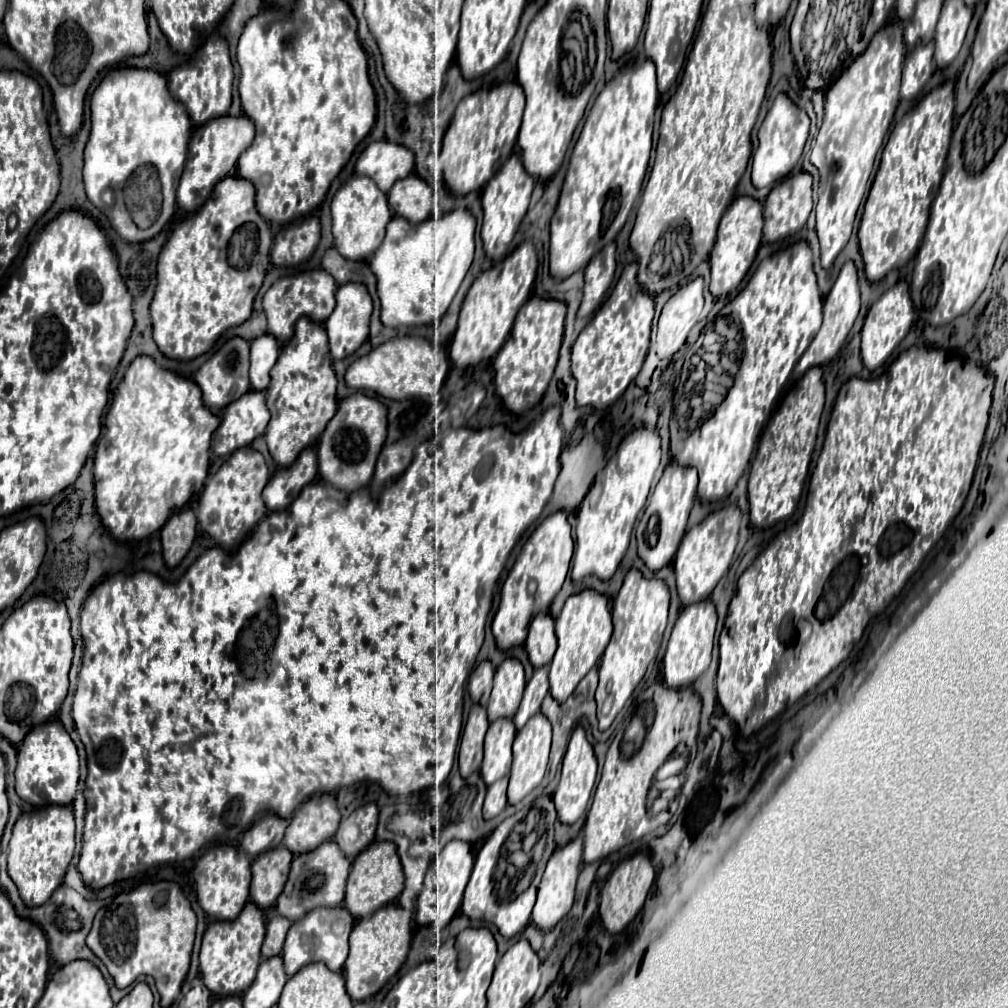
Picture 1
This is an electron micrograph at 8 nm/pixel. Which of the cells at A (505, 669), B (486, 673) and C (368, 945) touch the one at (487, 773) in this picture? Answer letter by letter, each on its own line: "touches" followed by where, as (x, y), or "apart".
A: touches (502, 717)
B: apart
C: apart

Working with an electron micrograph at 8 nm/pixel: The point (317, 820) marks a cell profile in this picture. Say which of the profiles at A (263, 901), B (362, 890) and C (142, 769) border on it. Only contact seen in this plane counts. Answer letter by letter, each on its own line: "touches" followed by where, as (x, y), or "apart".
A: touches (289, 849)
B: apart
C: touches (306, 799)

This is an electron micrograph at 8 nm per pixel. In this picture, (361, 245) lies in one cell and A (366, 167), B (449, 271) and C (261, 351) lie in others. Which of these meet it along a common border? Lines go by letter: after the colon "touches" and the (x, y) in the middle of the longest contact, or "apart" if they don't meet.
A: touches (373, 181)
B: touches (383, 239)
C: apart

